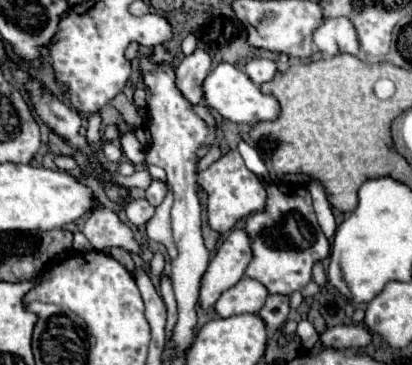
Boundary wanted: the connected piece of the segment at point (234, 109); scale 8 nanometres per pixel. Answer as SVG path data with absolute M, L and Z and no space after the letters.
M218 64L204 80L204 100L226 120L234 124L258 124L260 120L276 120L280 116L280 104L274 96L262 94L250 76L232 64Z

